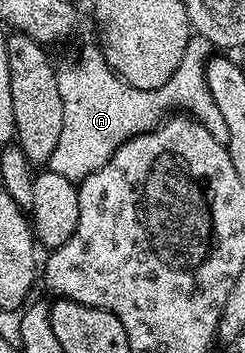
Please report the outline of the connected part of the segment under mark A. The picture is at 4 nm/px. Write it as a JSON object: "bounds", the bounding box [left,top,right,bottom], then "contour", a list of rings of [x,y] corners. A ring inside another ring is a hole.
{"bounds":[48,36,229,183],"contour":[[[191,36],[183,58],[180,59],[179,66],[176,67],[172,77],[155,90],[138,90],[114,73],[97,44],[84,46],[75,61],[62,66],[59,64],[56,69],[60,98],[63,100],[63,130],[60,141],[48,162],[49,172],[64,175],[64,179],[81,183],[85,177],[92,175],[92,171],[100,171],[100,167],[104,167],[104,163],[108,163],[108,159],[116,155],[116,151],[125,141],[131,141],[132,138],[139,137],[141,133],[149,133],[151,129],[158,128],[164,118],[175,111],[181,111],[199,121],[216,140],[223,143],[229,142],[228,123],[224,123],[224,115],[220,115],[220,107],[216,107],[216,99],[212,99],[206,82],[206,63],[211,56],[210,40],[207,37]]]}

